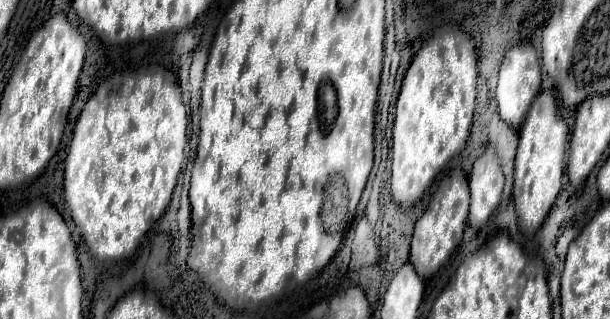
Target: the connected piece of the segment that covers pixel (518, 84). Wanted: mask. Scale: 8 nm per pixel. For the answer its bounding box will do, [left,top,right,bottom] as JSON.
[496,43,542,129]

